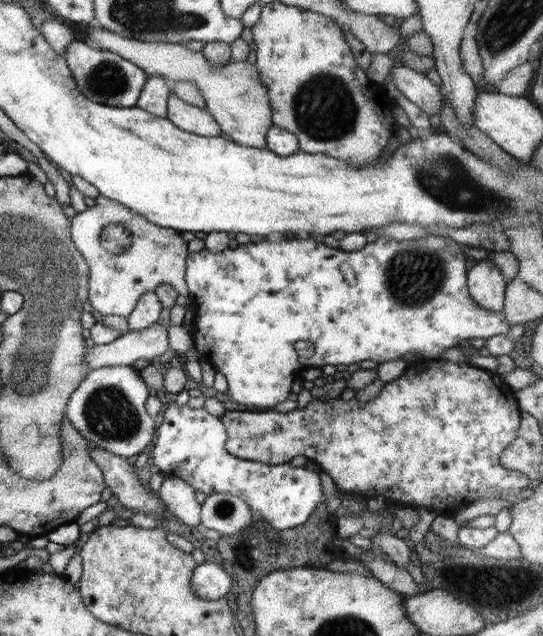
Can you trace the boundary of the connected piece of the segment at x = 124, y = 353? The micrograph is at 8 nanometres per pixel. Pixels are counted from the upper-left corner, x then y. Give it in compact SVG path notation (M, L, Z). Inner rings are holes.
M159 322L139 331L128 331L117 336L111 343L94 345L85 352L87 368L131 366L149 363L168 347L168 328Z

